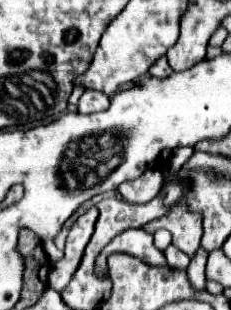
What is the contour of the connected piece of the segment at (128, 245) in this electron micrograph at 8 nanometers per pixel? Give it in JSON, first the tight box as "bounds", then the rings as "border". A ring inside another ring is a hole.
{"bounds":[103,230,167,264],"border":[[[125,230],[123,234],[115,236],[103,250],[103,256],[109,256],[113,252],[125,252],[131,256],[137,256],[145,264],[167,264],[163,252],[159,252],[153,246],[153,236],[143,230]]]}

